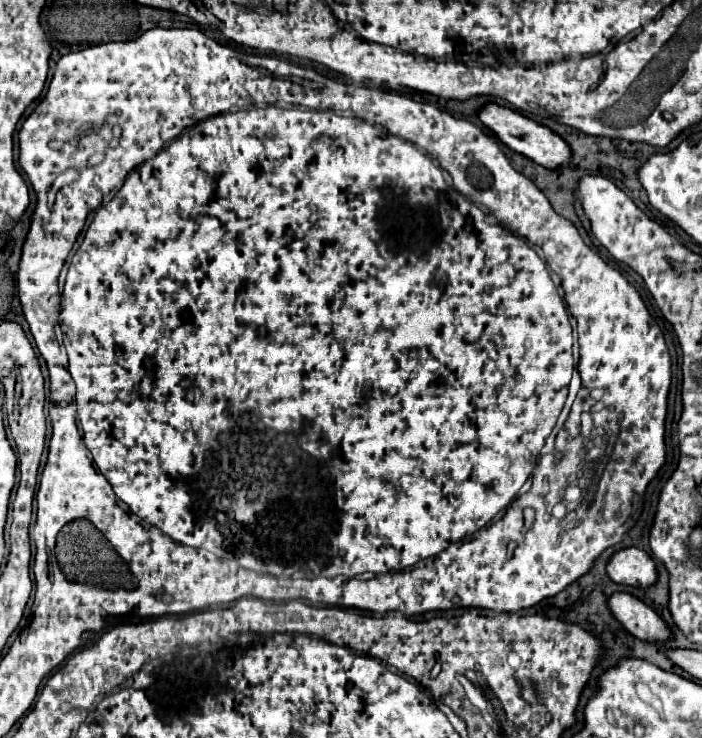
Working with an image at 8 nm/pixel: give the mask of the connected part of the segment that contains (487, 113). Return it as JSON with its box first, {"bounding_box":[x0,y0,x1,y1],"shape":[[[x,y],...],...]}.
{"bounding_box":[479,104,571,170],"shape":[[[487,104],[485,108],[479,110],[479,120],[505,144],[509,146],[511,150],[531,158],[533,162],[537,162],[539,166],[543,168],[549,168],[549,170],[557,170],[565,164],[571,162],[571,148],[567,146],[567,142],[555,134],[551,128],[547,126],[541,126],[529,118],[525,118],[523,114],[511,110],[511,108],[503,108],[503,106],[497,106],[497,104]]]}

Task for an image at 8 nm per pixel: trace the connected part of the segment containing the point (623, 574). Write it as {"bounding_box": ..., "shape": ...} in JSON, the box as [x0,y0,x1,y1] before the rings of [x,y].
{"bounding_box":[607,548,657,588],"shape":[[[639,548],[619,550],[607,564],[609,578],[617,584],[633,588],[649,588],[657,584],[657,564]]]}

